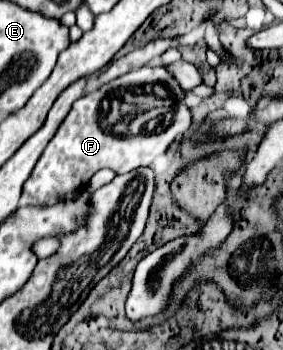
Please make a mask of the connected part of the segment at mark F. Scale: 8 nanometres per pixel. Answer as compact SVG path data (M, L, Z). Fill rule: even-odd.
M149 65L135 69L127 75L121 75L115 81L109 81L103 87L99 87L97 91L85 93L81 99L77 99L73 103L73 109L69 111L69 115L57 129L55 137L45 147L31 177L25 181L23 191L27 195L31 195L33 199L37 199L41 205L45 205L49 201L61 199L67 193L83 189L89 183L89 179L103 167L109 167L115 173L129 173L137 167L151 165L155 157L163 155L175 139L179 139L181 135L185 135L191 129L191 109L183 103L183 99L185 99L185 91L181 87L177 87L177 81L173 79L173 75L165 67L149 67ZM157 81L171 87L171 93L177 97L177 111L173 115L171 127L167 127L163 133L139 135L139 137L131 137L131 135L117 137L101 127L101 121L99 121L101 119L101 101L105 97L109 97L109 93L113 93L113 89L129 87L129 85L147 85L147 83L157 83Z

